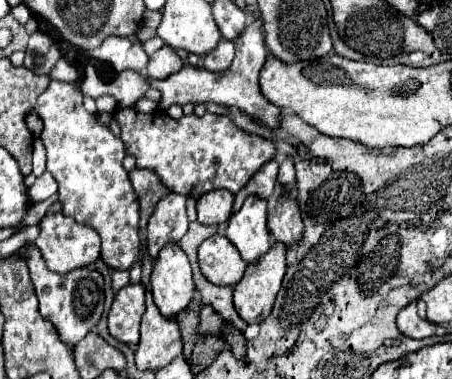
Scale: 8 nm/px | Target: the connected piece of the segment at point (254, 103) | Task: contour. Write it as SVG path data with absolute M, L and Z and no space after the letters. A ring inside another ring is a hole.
M255 17L253 23L249 23L243 33L239 37L233 39L235 43L235 59L231 63L229 69L225 71L209 71L209 69L201 69L201 67L193 67L193 65L185 65L181 71L169 75L167 79L149 79L149 87L159 89L161 91L161 105L159 109L167 111L169 105L177 103L177 105L187 105L187 103L219 103L219 105L227 105L227 107L239 107L241 111L249 113L251 117L259 119L261 123L265 123L267 127L275 127L279 123L279 107L275 107L273 103L269 103L261 91L259 91L259 69L265 63L267 57L267 47L263 41L263 25L261 25L261 17Z

